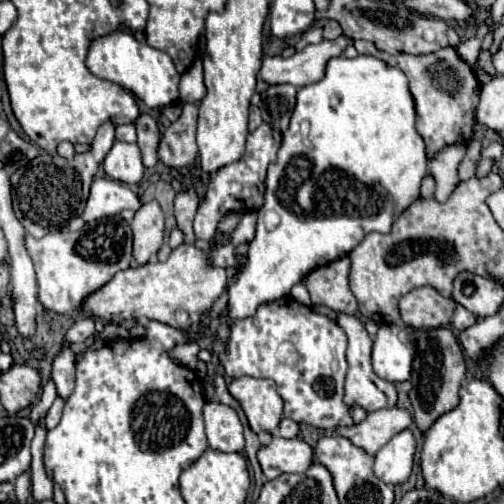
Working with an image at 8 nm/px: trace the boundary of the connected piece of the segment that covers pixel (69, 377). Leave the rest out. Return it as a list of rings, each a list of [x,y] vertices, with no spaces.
[[[62,347],[52,361],[52,381],[62,399],[66,399],[74,391],[74,371],[76,371],[76,355],[70,347]]]

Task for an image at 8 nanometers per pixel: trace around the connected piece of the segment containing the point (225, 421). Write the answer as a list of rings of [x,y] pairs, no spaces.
[[[208,401],[204,405],[204,421],[210,449],[222,453],[240,453],[244,449],[242,423],[232,407]]]

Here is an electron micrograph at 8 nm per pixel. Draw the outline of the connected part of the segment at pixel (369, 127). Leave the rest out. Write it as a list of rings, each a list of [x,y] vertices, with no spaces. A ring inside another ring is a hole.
[[[358,55],[354,59],[334,57],[328,61],[324,79],[302,87],[296,99],[278,157],[268,167],[264,205],[258,211],[258,227],[256,237],[250,243],[248,265],[228,289],[226,321],[216,329],[216,339],[222,343],[230,337],[230,323],[234,323],[234,319],[246,319],[254,315],[262,303],[272,303],[274,299],[290,295],[290,289],[314,267],[346,257],[364,235],[372,231],[388,233],[396,217],[420,197],[420,181],[428,171],[424,139],[416,131],[414,99],[410,95],[408,79],[398,67],[390,67],[372,55]],[[386,201],[392,201],[392,215],[382,211]],[[266,211],[276,211],[280,215],[280,223],[272,231],[264,225]]]

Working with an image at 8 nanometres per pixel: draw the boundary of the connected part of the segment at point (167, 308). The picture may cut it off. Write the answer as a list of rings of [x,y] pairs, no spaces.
[[[180,245],[164,263],[144,263],[136,269],[118,271],[112,281],[84,301],[80,313],[92,313],[114,323],[146,317],[180,331],[188,331],[196,319],[198,323],[202,321],[212,303],[226,291],[226,285],[226,269],[214,267],[208,253],[196,249],[194,245]]]

